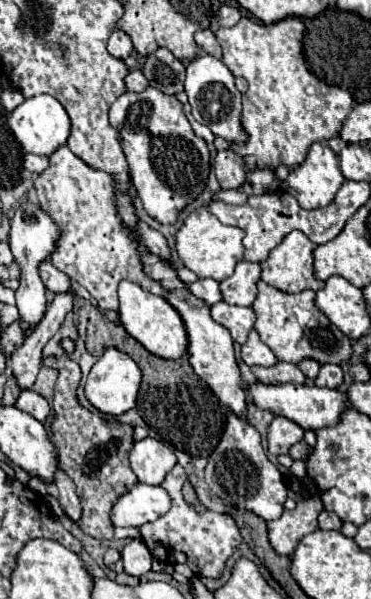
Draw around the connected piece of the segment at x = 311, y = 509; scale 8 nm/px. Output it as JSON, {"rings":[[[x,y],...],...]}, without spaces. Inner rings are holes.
{"rings":[[[309,497],[297,503],[293,511],[283,511],[275,521],[267,523],[269,541],[279,555],[291,555],[301,537],[317,529],[317,517],[323,511],[319,497]]]}

